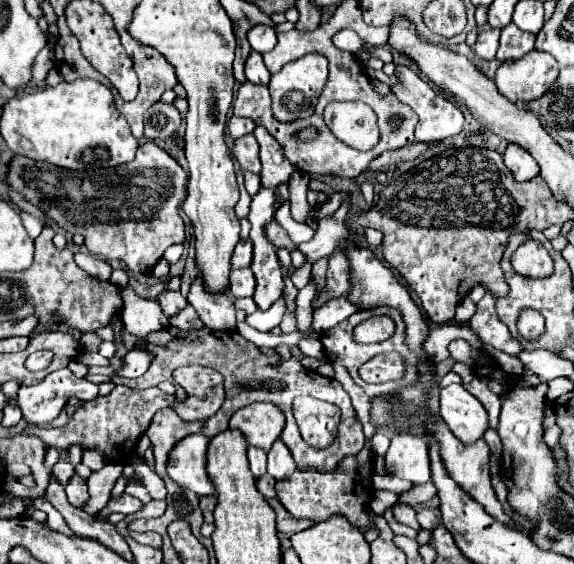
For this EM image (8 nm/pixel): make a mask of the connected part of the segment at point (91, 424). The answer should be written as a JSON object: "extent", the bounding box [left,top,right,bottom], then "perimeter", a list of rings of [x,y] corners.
{"extent":[21,386,179,464],"perimeter":[[[115,386],[107,396],[99,396],[97,400],[81,404],[73,418],[61,426],[61,428],[41,428],[31,424],[25,426],[21,434],[25,436],[39,436],[47,446],[65,450],[71,444],[79,444],[83,448],[99,450],[101,454],[109,448],[109,462],[115,464],[127,464],[127,458],[131,456],[131,450],[137,446],[137,438],[148,429],[155,413],[163,407],[171,407],[171,402],[179,402],[175,395],[168,395],[158,387],[145,390],[131,390],[127,386]]]}

